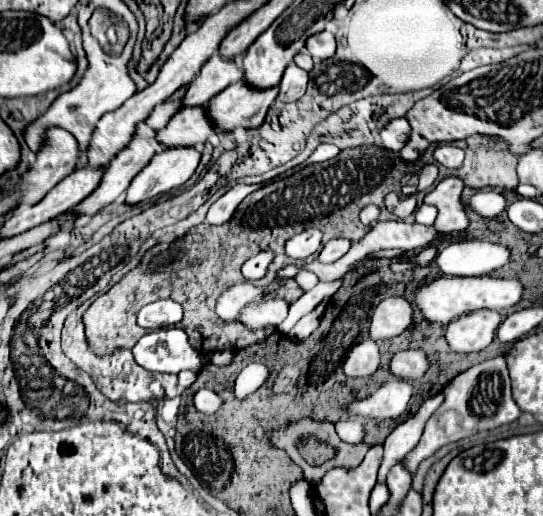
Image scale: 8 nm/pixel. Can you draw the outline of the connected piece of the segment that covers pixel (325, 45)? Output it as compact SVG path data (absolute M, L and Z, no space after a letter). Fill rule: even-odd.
M329 31L317 33L315 37L307 39L305 49L311 53L313 59L329 59L335 53L335 37Z

